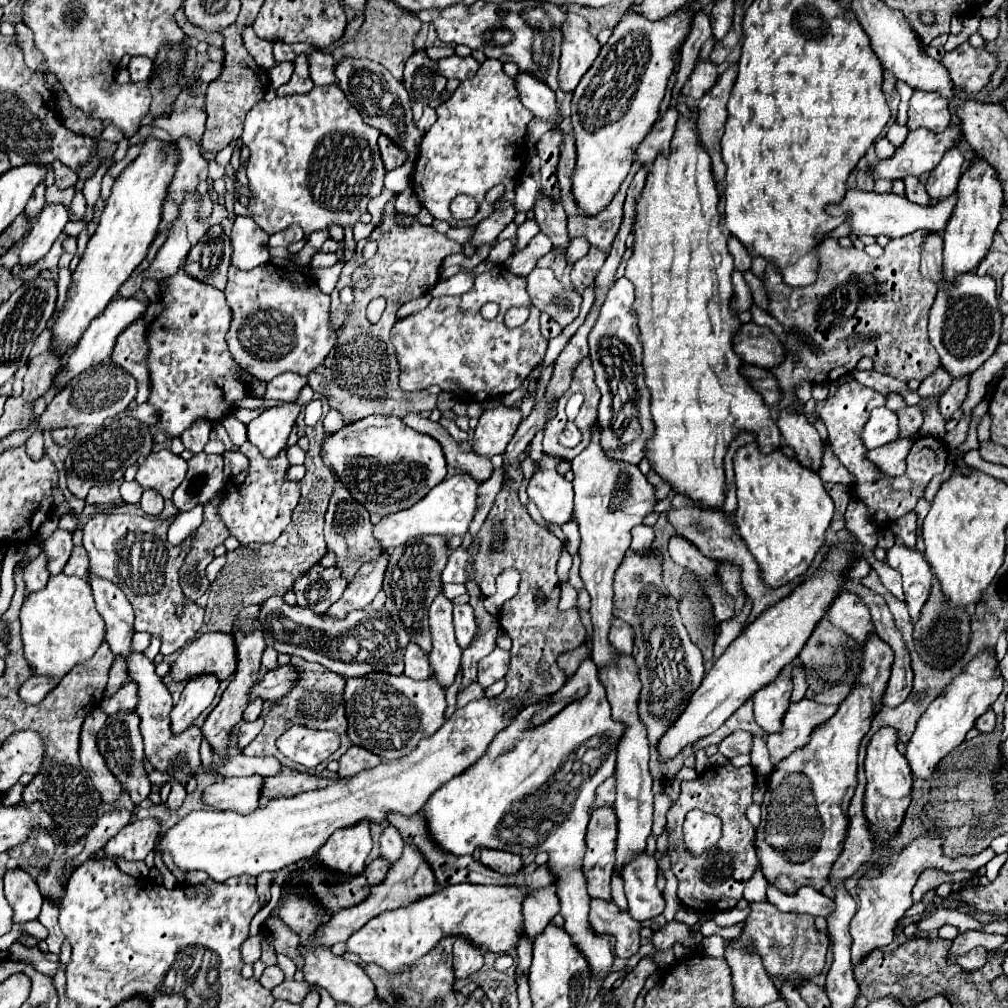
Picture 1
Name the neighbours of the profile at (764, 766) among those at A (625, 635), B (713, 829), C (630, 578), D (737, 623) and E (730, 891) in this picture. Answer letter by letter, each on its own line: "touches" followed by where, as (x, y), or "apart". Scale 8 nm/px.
A: apart
B: apart
C: apart
D: apart
E: touches (754, 771)

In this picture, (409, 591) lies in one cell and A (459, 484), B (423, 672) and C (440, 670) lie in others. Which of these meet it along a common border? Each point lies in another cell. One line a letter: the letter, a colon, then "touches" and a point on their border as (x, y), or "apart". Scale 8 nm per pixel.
A: touches (419, 536)
B: touches (420, 647)
C: touches (428, 621)

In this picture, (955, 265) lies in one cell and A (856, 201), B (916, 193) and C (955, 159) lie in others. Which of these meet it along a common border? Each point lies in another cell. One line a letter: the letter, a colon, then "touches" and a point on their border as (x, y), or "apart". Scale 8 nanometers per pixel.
A: touches (951, 213)
B: apart
C: touches (959, 178)

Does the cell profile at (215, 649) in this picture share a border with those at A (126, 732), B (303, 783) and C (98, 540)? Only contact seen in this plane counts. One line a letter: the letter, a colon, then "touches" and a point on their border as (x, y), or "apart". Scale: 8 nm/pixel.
A: apart
B: apart
C: touches (187, 643)

